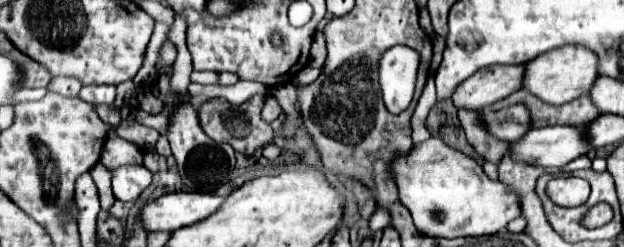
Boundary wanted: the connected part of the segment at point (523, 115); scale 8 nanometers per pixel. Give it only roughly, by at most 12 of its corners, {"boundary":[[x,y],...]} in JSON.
{"boundary":[[522,104],[496,112],[484,108],[488,130],[516,142],[532,128]]}

